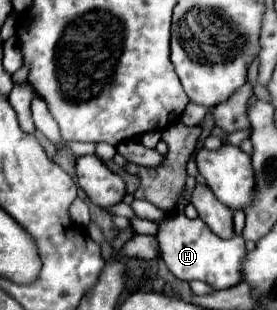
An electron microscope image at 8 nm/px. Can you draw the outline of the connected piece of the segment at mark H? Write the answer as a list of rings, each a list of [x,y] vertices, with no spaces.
[[[185,214],[167,216],[159,222],[157,232],[159,248],[163,252],[163,260],[167,268],[181,280],[201,280],[215,290],[237,286],[243,280],[243,260],[245,260],[245,240],[243,236],[233,236],[229,240],[219,238],[209,230],[203,220],[187,218]]]

